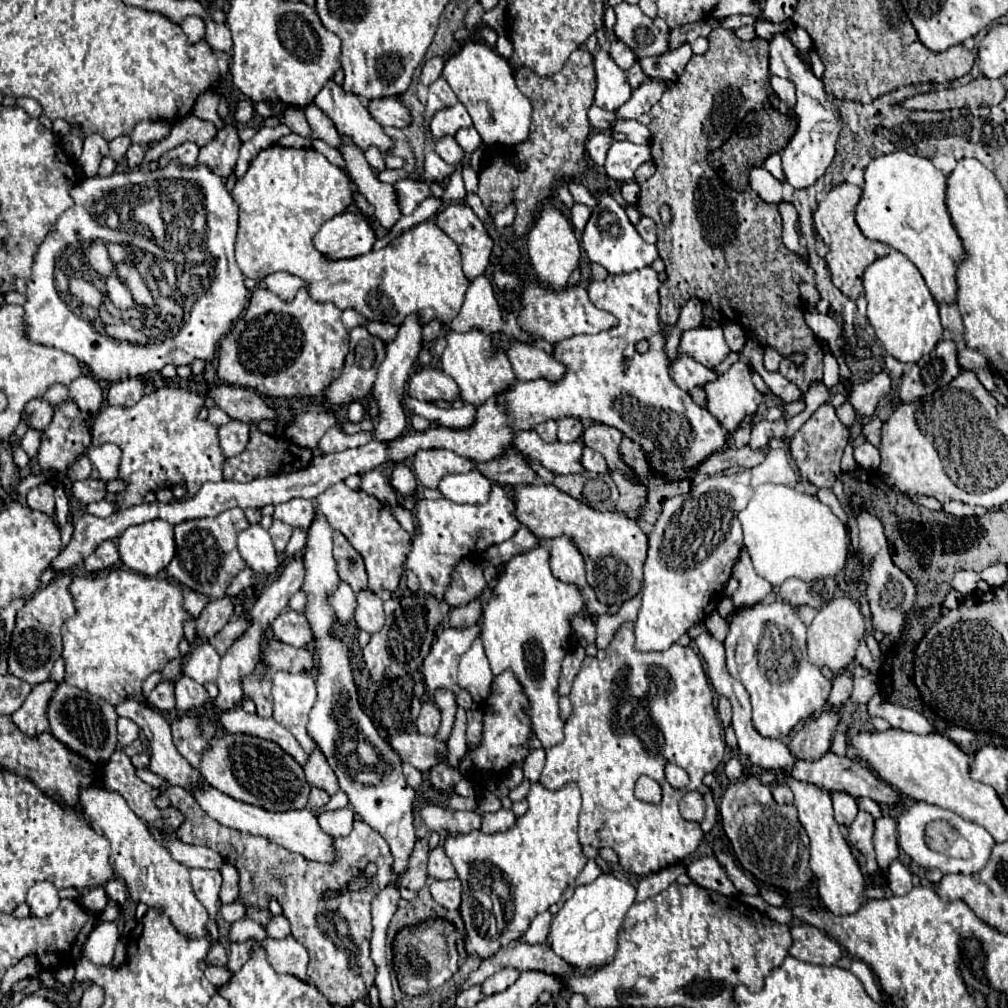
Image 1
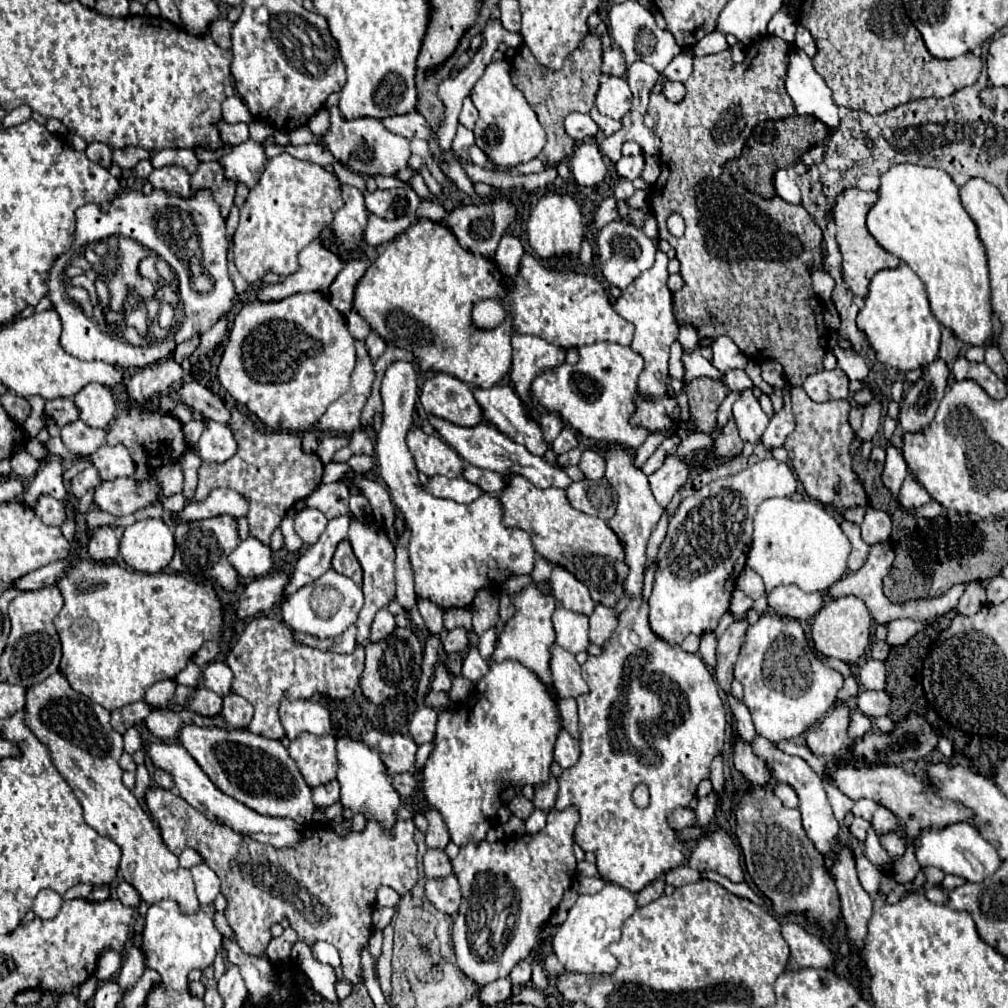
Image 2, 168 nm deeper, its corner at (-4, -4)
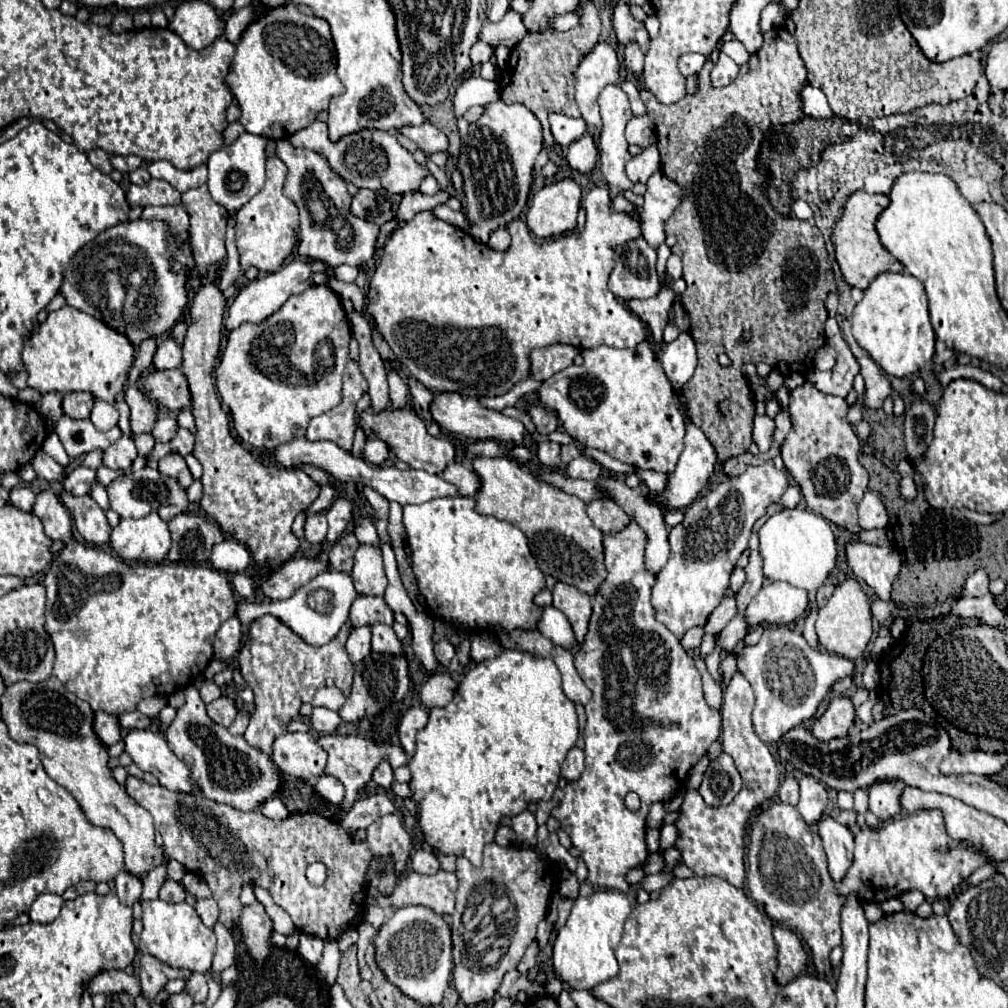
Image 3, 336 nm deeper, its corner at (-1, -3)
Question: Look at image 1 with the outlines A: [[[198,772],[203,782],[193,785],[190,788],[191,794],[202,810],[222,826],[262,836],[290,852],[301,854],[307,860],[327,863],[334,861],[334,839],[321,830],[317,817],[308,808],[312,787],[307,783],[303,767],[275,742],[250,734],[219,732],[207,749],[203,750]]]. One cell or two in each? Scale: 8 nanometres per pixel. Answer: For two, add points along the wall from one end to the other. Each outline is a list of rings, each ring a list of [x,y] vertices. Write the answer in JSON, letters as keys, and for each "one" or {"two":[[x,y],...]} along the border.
{"A":{"two":[[203,782],[208,782],[216,789],[236,799],[264,807],[271,811],[307,807]]}}

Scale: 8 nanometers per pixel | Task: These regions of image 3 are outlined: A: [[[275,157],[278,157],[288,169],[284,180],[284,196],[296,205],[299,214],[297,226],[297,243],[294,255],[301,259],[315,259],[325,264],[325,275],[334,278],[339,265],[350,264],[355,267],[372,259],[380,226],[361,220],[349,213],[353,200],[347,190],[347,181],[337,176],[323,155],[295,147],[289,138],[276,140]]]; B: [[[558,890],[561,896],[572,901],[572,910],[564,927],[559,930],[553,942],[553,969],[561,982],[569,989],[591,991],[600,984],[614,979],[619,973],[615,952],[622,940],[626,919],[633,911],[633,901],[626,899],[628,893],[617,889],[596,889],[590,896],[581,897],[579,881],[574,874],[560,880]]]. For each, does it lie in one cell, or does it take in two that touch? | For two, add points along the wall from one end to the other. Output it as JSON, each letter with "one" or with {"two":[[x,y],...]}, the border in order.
{"A":"one","B":"one"}

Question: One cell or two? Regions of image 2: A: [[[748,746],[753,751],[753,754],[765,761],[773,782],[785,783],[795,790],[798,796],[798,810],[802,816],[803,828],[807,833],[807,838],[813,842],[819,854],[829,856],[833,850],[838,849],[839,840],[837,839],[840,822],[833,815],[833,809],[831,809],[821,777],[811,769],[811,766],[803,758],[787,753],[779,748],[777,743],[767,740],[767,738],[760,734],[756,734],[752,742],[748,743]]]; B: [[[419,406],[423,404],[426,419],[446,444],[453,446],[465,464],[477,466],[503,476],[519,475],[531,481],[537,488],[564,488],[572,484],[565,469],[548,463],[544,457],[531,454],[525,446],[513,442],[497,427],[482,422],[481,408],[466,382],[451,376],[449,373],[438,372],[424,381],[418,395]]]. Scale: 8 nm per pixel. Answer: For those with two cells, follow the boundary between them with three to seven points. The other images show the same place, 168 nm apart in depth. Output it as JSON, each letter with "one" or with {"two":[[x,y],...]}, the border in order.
{"A":"one","B":{"two":[[426,416],[428,414],[437,415],[459,425],[473,425],[479,421],[481,422]]}}

